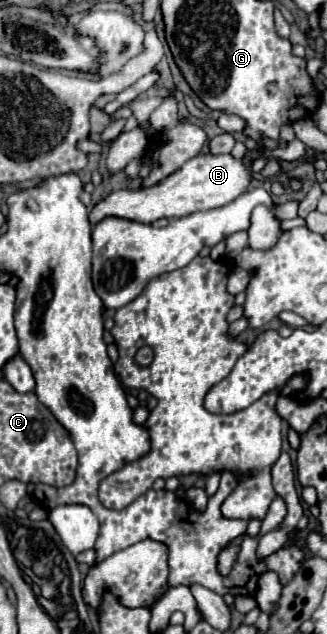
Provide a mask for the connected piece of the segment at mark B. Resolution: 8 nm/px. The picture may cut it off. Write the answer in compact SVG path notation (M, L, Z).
M204 152L188 160L180 170L166 176L160 184L146 190L116 190L106 200L98 202L90 212L90 222L96 224L106 216L128 218L136 222L150 224L160 218L182 218L198 210L210 210L224 206L238 198L252 182L250 166L244 164L242 158L234 158L232 154L210 154Z

